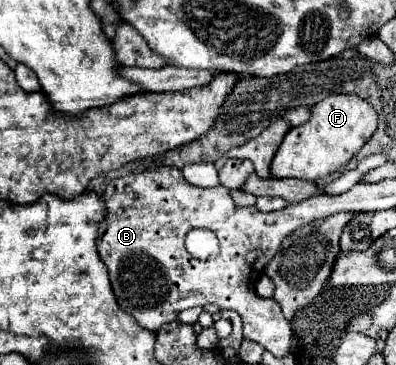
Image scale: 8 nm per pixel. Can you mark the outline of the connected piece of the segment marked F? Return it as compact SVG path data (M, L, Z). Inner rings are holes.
M328 96L320 104L312 106L312 118L292 128L270 166L274 178L300 178L300 180L320 180L346 166L362 146L372 138L378 124L376 110L358 96Z

